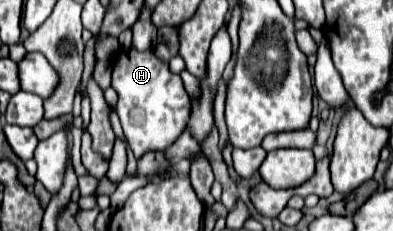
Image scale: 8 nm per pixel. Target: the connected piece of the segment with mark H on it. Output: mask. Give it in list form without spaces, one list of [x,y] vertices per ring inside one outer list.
[[[131,44],[129,50],[123,50],[119,56],[115,56],[111,88],[119,96],[115,112],[121,118],[123,134],[135,158],[139,158],[147,150],[165,150],[187,128],[191,98],[183,88],[181,76],[173,74],[169,70],[169,64],[155,56],[153,48],[139,52]]]

